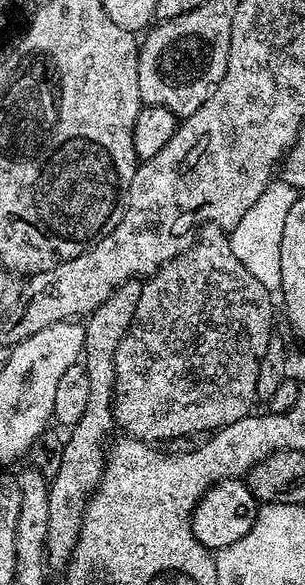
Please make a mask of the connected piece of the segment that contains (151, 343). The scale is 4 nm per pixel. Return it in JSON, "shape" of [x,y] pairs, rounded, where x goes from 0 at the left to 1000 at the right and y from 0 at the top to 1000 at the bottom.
{"shape":[[[669,383],[649,391],[646,414],[630,415],[620,427],[607,427],[580,441],[567,441],[551,451],[531,451],[498,472],[479,474],[462,509],[449,509],[449,530],[423,564],[377,600],[377,668],[397,674],[397,732],[420,745],[472,756],[521,756],[544,752],[564,756],[597,745],[630,742],[633,737],[672,737],[689,740],[777,721],[793,711],[826,703],[823,691],[839,689],[836,668],[843,667],[843,632],[856,632],[856,612],[882,591],[882,578],[895,571],[889,561],[889,506],[892,501],[764,434],[754,402],[715,383]]]}

